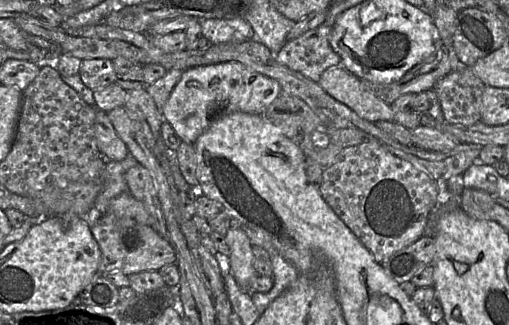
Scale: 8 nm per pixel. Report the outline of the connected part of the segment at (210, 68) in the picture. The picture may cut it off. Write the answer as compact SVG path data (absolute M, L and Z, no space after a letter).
M224 62L184 70L160 110L164 121L172 126L180 139L194 144L213 119L232 112L263 114L280 95L278 81L240 62Z

